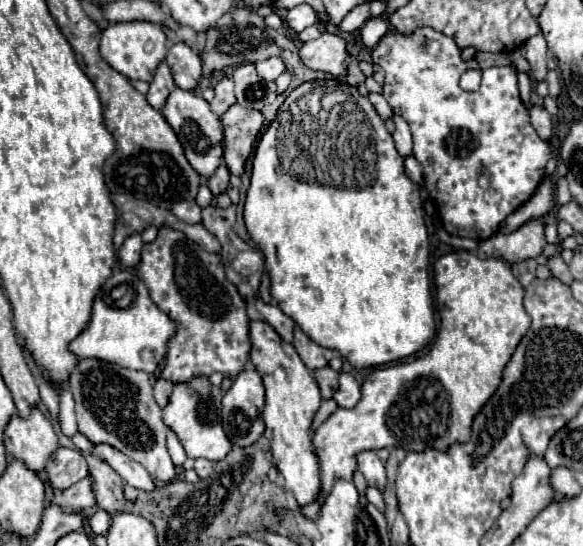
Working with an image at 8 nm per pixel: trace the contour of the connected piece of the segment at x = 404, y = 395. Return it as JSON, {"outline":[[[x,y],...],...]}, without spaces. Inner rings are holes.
{"outline":[[[457,250],[441,256],[435,264],[435,286],[437,304],[445,304],[439,312],[441,326],[435,336],[435,344],[425,356],[411,362],[401,362],[399,366],[375,368],[361,386],[361,400],[355,408],[339,408],[329,416],[325,424],[313,434],[313,446],[321,462],[321,482],[323,496],[333,488],[335,478],[351,480],[357,468],[357,452],[379,450],[387,446],[401,446],[405,450],[425,450],[437,448],[447,450],[455,442],[467,442],[471,434],[471,422],[489,396],[497,390],[501,382],[501,372],[515,352],[519,340],[527,332],[531,320],[523,308],[523,286],[513,276],[511,266],[499,258],[481,260],[467,250]]]}

